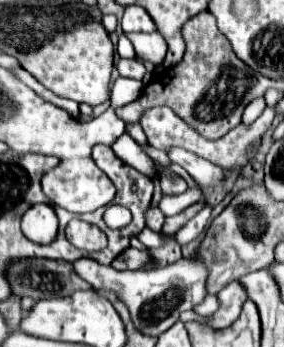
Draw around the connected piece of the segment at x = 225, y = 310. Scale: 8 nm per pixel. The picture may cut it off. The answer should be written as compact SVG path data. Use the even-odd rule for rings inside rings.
M233 281L231 285L223 287L217 293L217 299L219 299L219 309L213 315L209 315L207 319L209 319L209 327L211 329L221 331L221 329L229 327L239 317L243 301L247 299L247 293L239 285L239 281Z

